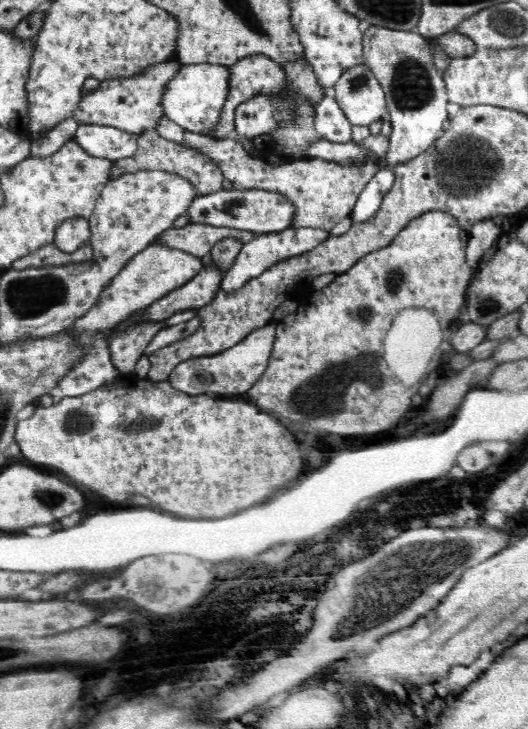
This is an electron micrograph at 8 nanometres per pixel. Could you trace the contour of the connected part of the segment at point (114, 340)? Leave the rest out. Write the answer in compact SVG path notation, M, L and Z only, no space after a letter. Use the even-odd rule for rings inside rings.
M163 321L140 322L115 333L109 340L110 361L120 373L132 373L144 355L145 346L164 328L166 326Z

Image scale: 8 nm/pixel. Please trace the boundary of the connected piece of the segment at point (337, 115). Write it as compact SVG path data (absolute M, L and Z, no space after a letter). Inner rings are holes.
M333 91L324 95L315 106L314 128L319 138L330 142L345 143L351 141L352 125L348 122L346 115Z

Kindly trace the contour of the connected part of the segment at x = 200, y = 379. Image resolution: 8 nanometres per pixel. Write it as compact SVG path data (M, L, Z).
M266 325L249 332L237 345L231 346L218 354L203 357L192 357L185 360L170 373L167 382L176 390L186 394L242 394L248 392L260 376L270 360L275 341L275 326Z

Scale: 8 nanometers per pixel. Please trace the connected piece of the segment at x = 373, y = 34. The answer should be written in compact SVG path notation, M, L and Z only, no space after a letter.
M371 25L363 33L364 64L379 80L385 92L392 130L386 156L378 157L379 168L395 166L424 154L440 138L449 120L448 95L441 72L433 63L435 46L444 49L450 58L466 58L477 51L477 44L465 34L448 32L438 37L424 37L416 29L390 30Z

